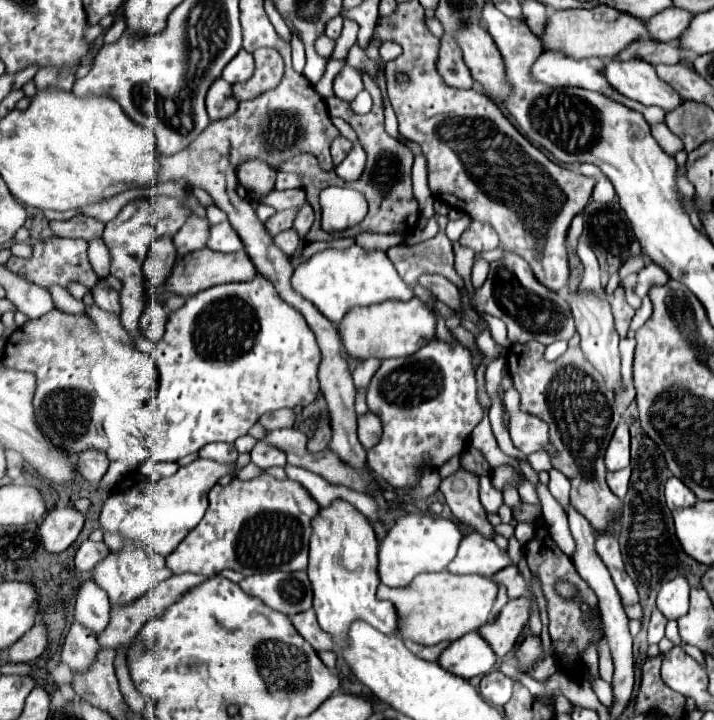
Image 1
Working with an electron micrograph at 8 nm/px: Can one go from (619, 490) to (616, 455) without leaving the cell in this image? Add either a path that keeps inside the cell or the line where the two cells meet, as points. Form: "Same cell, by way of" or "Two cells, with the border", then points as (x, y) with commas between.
Two cells, with the border (606, 471), (617, 471), (622, 470), (626, 467), (630, 467)

